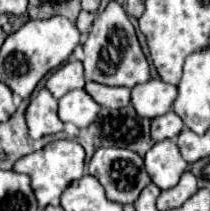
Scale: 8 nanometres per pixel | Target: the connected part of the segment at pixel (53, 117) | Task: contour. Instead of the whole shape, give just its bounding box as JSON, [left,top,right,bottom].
[27,88,63,138]

